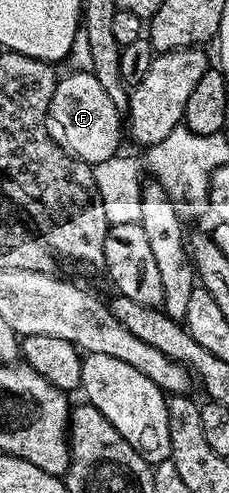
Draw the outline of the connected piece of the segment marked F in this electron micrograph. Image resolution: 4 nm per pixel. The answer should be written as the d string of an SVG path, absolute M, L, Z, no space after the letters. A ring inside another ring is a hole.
M71 70L70 75L63 74L56 85L56 93L52 93L50 102L49 122L52 124L52 131L55 136L60 137L61 146L65 147L70 154L82 159L88 164L103 163L115 158L119 154L118 146L124 137L124 119L118 113L116 106L108 97L107 90L100 85L91 72Z

